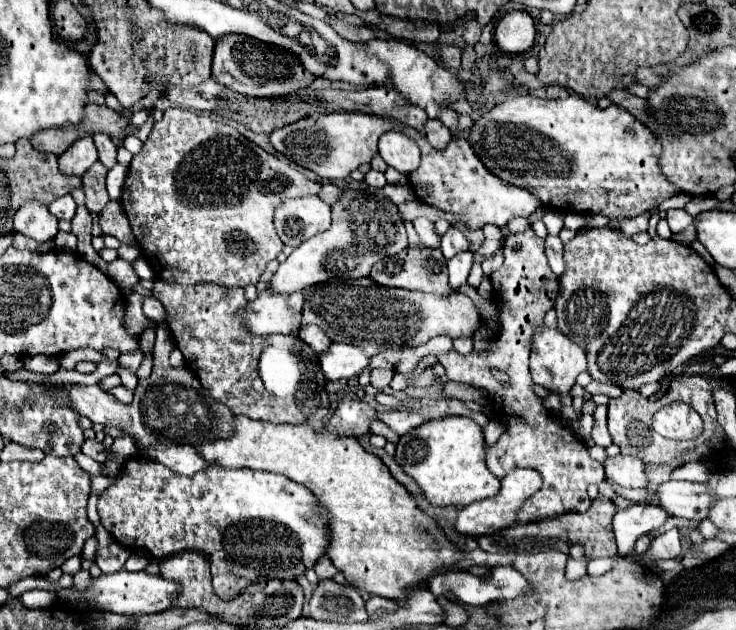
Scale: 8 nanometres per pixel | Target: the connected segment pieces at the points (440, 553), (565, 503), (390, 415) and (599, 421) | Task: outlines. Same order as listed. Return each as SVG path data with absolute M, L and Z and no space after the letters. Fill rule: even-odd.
M236 416L230 438L202 442L196 450L206 462L216 462L226 468L268 470L306 486L314 494L316 504L328 512L330 544L326 548L326 556L332 560L336 570L344 574L348 584L366 594L378 594L382 598L402 602L410 592L408 586L420 584L436 568L444 566L444 548L432 538L432 534L442 534L438 524L418 510L406 488L390 476L388 468L376 454L370 454L360 446L358 438L316 430L310 424L272 424L252 420L248 416Z
M532 230L522 234L508 234L504 240L504 264L500 270L492 272L492 300L498 306L498 322L500 330L492 338L492 344L484 352L472 350L468 356L450 350L446 354L438 354L438 362L446 368L446 378L450 382L462 382L480 390L486 390L492 398L494 414L508 426L508 432L500 436L500 440L486 450L486 466L496 478L504 478L514 468L532 468L542 476L542 488L532 494L516 512L516 522L538 522L546 518L556 518L566 512L586 512L590 508L588 486L600 484L604 480L604 466L590 458L588 446L580 442L580 438L560 424L550 410L546 410L542 398L538 398L532 390L532 378L528 370L530 342L534 330L544 324L544 314L554 308L558 296L558 278L552 274L548 266L548 258L544 252L544 238L538 238ZM512 246L520 246L514 250ZM496 366L504 372L510 382L502 384L492 380L490 368Z
M392 410L392 412L382 412L380 420L384 424L388 424L396 434L406 434L422 424L428 422L426 416L422 416L420 412L408 412L408 410Z
M598 406L596 412L594 412L594 428L592 428L592 440L596 446L602 446L602 448L608 448L612 444L612 438L608 434L608 428L606 428L606 406Z

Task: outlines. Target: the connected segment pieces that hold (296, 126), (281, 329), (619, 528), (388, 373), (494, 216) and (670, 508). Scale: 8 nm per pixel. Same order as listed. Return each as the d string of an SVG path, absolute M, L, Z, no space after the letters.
M332 112L324 118L300 120L270 134L270 144L276 152L294 160L298 166L316 172L324 180L342 180L360 164L366 164L376 154L378 138L388 132L392 124L378 116L360 112Z
M262 292L248 304L248 330L256 336L292 334L302 326L302 314L290 308L284 294Z
M632 504L626 508L620 508L614 518L614 534L618 542L618 554L620 556L632 556L634 544L642 534L648 534L656 528L660 528L666 522L668 514L660 510L654 504Z
M372 370L370 372L370 384L376 390L384 390L392 382L392 376L394 376L392 370Z
M404 128L404 134L414 138L422 150L422 164L410 172L410 186L418 200L436 206L442 212L454 214L462 218L462 224L468 230L480 230L484 224L494 224L498 228L506 226L508 220L524 216L530 218L544 204L532 192L516 186L508 186L506 182L498 182L496 176L484 170L482 162L472 154L472 148L464 138L454 138L444 150L434 150L430 144L418 136L414 128Z
M668 480L658 486L656 502L670 516L688 518L688 520L704 520L708 516L708 506L712 506L714 502L712 494L708 494L704 486L706 484Z

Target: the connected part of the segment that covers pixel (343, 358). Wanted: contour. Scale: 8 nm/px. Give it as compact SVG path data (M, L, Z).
M332 344L324 354L318 354L326 380L358 376L370 362L360 346L354 344Z

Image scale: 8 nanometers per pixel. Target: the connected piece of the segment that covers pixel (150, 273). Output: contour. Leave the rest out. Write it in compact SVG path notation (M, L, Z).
M139 257L138 259L136 259L132 263L132 266L133 266L136 274L138 274L140 280L151 280L152 278L155 277L153 268L142 257Z

